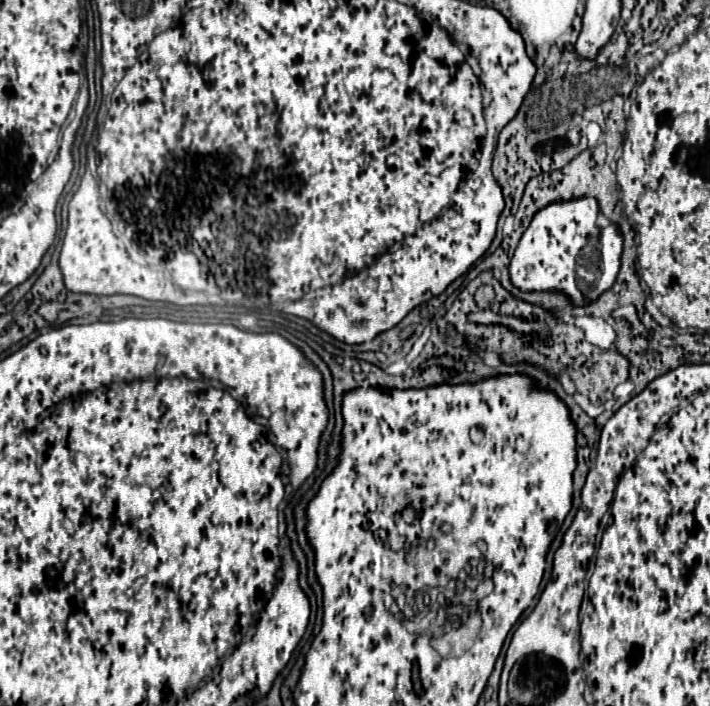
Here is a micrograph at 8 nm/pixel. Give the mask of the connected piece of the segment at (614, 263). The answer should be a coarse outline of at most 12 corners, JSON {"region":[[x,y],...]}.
{"region":[[593,197],[551,203],[509,265],[521,291],[571,305],[613,287],[617,225],[595,227]]}

